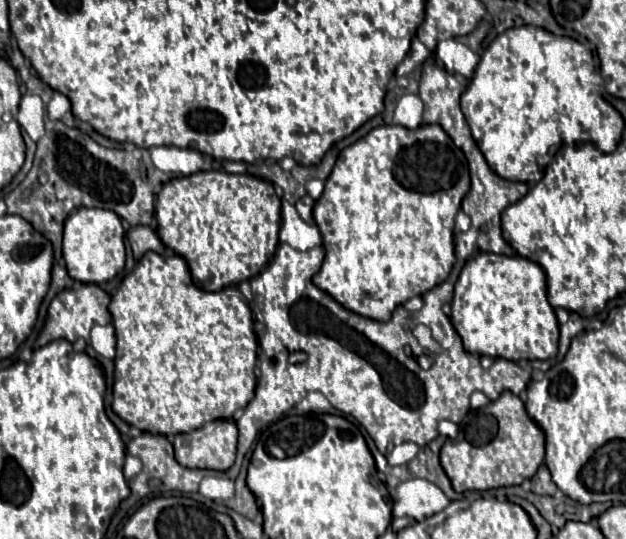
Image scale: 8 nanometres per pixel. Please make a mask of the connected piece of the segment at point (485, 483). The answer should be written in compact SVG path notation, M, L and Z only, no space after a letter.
M504 392L496 402L490 402L488 406L470 412L466 416L466 420L460 424L460 434L454 440L446 440L440 450L440 464L456 492L492 490L492 488L522 484L526 480L526 476L532 478L536 474L542 460L544 460L544 434L528 418L522 400L518 396L514 396L512 392Z

